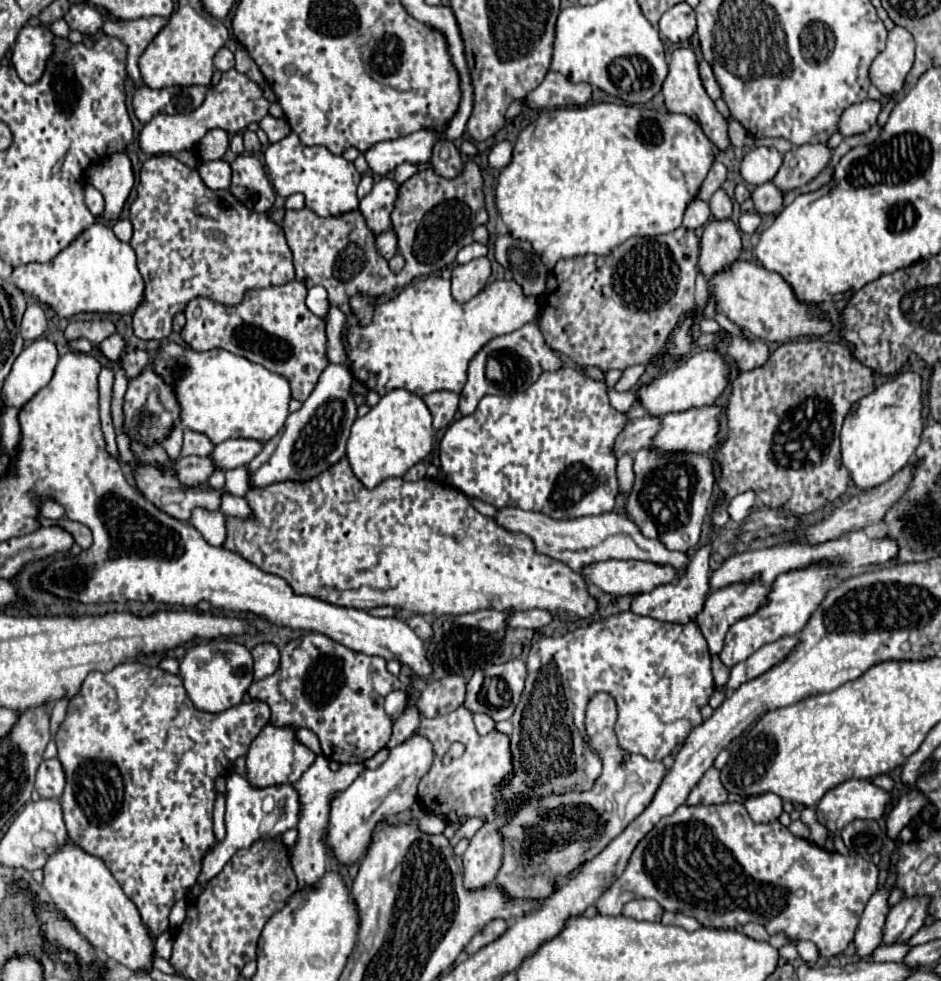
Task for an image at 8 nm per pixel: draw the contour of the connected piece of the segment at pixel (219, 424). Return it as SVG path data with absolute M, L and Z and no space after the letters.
M176 342L160 344L158 352L152 356L154 372L170 386L174 386L174 394L178 394L180 404L180 426L206 434L214 444L220 444L228 438L254 438L260 442L268 442L278 434L288 418L288 402L290 402L290 384L286 378L268 372L264 366L258 366L242 356L230 354L228 350L214 348L206 352L196 352L192 348L184 348Z

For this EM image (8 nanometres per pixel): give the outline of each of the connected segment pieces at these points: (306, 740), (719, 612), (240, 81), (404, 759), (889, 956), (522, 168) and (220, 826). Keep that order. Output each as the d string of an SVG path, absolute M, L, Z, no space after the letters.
M300 728L296 731L296 738L299 742L302 742L305 746L310 748L316 755L322 754L318 737L306 728Z
M742 582L742 584L730 584L722 590L716 590L712 592L706 602L704 602L704 608L702 612L696 616L696 622L708 642L708 648L710 648L710 654L720 654L722 650L722 642L724 642L724 636L726 636L726 630L738 620L738 618L746 618L750 614L754 614L764 602L766 602L766 596L770 592L770 586L766 584L760 584L760 582Z
M238 70L222 72L220 82L208 92L204 104L196 108L192 114L170 116L170 114L156 114L138 134L138 144L144 154L158 156L158 154L174 154L180 150L192 150L202 136L212 128L222 128L226 132L242 132L250 122L260 122L268 114L268 100L262 96L258 84L254 84L246 74Z
M414 732L408 740L392 748L388 760L380 768L364 770L346 790L336 794L336 798L332 800L328 836L324 838L324 842L334 850L340 864L350 866L352 862L362 860L370 844L374 826L414 804L418 782L430 770L432 758L434 748L430 746L430 740Z
M907 944L881 946L874 951L872 960L875 962L902 962L910 949L911 947Z
M602 102L602 104L590 104L590 106L580 106L580 108L554 108L554 110L542 110L534 122L530 122L518 136L514 154L510 164L500 172L498 176L498 186L496 186L496 208L498 214L508 228L512 238L518 240L528 240L534 248L534 252L542 258L544 266L552 270L558 260L574 258L574 256L584 256L584 254L598 254L606 256L616 248L618 244L626 242L632 236L660 236L668 234L676 228L682 226L684 210L686 206L696 198L710 166L714 162L714 152L712 152L712 142L704 136L700 126L696 126L690 118L682 114L660 114L656 110L648 108L636 108L628 104L617 104L613 102Z
M224 794L216 796L216 808L214 808L214 836L218 838L218 842L222 842L224 834L226 834L226 826L224 826Z

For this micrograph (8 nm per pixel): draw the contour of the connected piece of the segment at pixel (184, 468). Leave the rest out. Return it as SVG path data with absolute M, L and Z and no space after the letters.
M186 456L186 458L178 458L176 470L178 470L178 478L184 486L200 486L200 484L208 482L208 478L216 470L216 466L210 456L206 456L206 458Z

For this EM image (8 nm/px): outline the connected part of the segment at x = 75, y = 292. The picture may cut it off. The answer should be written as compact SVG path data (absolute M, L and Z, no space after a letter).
M98 222L84 230L54 260L14 268L10 280L24 294L30 294L54 308L58 318L70 318L80 312L132 314L144 296L144 282L138 272L132 246L118 240L112 228Z

